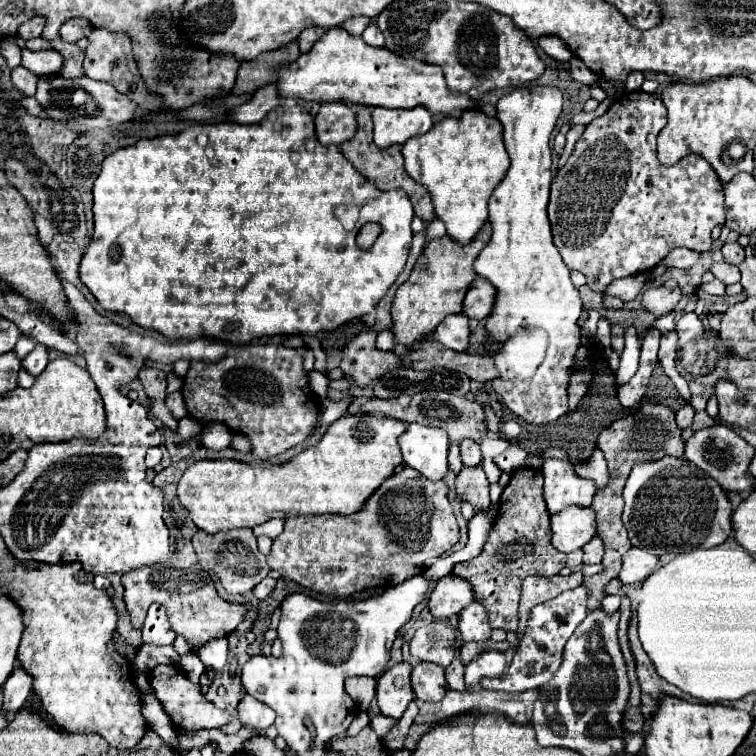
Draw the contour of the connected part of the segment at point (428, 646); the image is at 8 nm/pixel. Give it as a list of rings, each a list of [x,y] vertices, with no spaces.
[[[433,621],[427,627],[415,631],[411,639],[411,655],[425,663],[439,663],[447,667],[453,661],[453,641],[455,641],[455,625]]]

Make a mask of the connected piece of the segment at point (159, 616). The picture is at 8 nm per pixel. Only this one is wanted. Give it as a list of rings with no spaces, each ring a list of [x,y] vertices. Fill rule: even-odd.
[[[153,603],[149,607],[147,619],[145,619],[145,627],[143,627],[143,643],[151,643],[151,645],[173,645],[175,641],[175,631],[171,629],[169,621],[167,621],[167,613],[165,607],[161,607],[159,603]]]

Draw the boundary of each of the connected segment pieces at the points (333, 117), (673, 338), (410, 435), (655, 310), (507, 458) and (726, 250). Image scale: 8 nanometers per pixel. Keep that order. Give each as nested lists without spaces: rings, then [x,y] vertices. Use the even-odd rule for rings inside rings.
[[[339,101],[321,103],[321,109],[315,117],[317,139],[323,145],[341,145],[347,139],[353,139],[357,131],[355,111]]]
[[[665,333],[661,337],[661,347],[659,347],[659,363],[665,371],[665,375],[673,381],[673,385],[679,389],[679,393],[683,395],[683,399],[687,403],[691,403],[691,393],[689,393],[689,385],[687,379],[677,371],[677,333]]]
[[[411,423],[407,431],[399,437],[399,447],[405,465],[413,467],[423,477],[431,481],[439,481],[445,477],[449,469],[447,465],[449,441],[443,429]]]
[[[651,287],[643,293],[643,307],[651,311],[655,317],[663,317],[671,313],[681,299],[679,289],[665,289],[665,287]]]
[[[513,443],[513,445],[509,445],[507,451],[503,451],[501,455],[495,457],[495,463],[499,465],[501,471],[505,471],[505,473],[515,473],[515,471],[519,471],[519,469],[527,469],[527,467],[529,467],[527,457],[529,457],[529,455],[527,455],[519,445]]]
[[[737,241],[725,243],[721,251],[723,251],[725,261],[727,261],[727,263],[731,263],[731,265],[741,265],[741,261],[745,259],[745,251],[743,251],[743,247],[741,247]]]

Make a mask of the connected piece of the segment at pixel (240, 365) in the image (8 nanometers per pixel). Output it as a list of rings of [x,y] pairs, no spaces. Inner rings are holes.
[[[265,341],[265,343],[251,343],[245,349],[231,349],[223,359],[217,363],[209,361],[191,361],[191,369],[183,381],[183,399],[191,419],[199,421],[201,425],[209,423],[223,423],[229,431],[241,433],[251,441],[251,453],[255,459],[271,459],[287,449],[293,449],[301,441],[313,435],[317,429],[317,417],[321,411],[321,399],[311,391],[309,377],[303,369],[303,357],[297,349],[285,347],[283,343]]]

